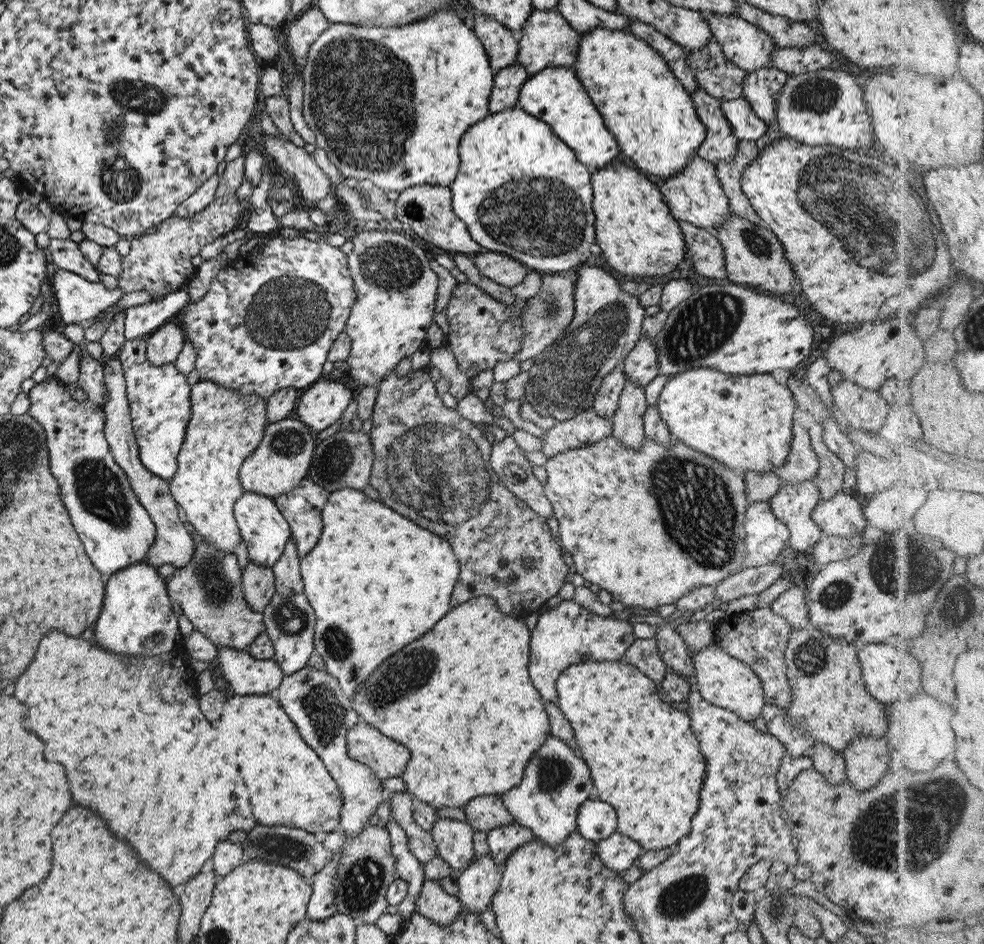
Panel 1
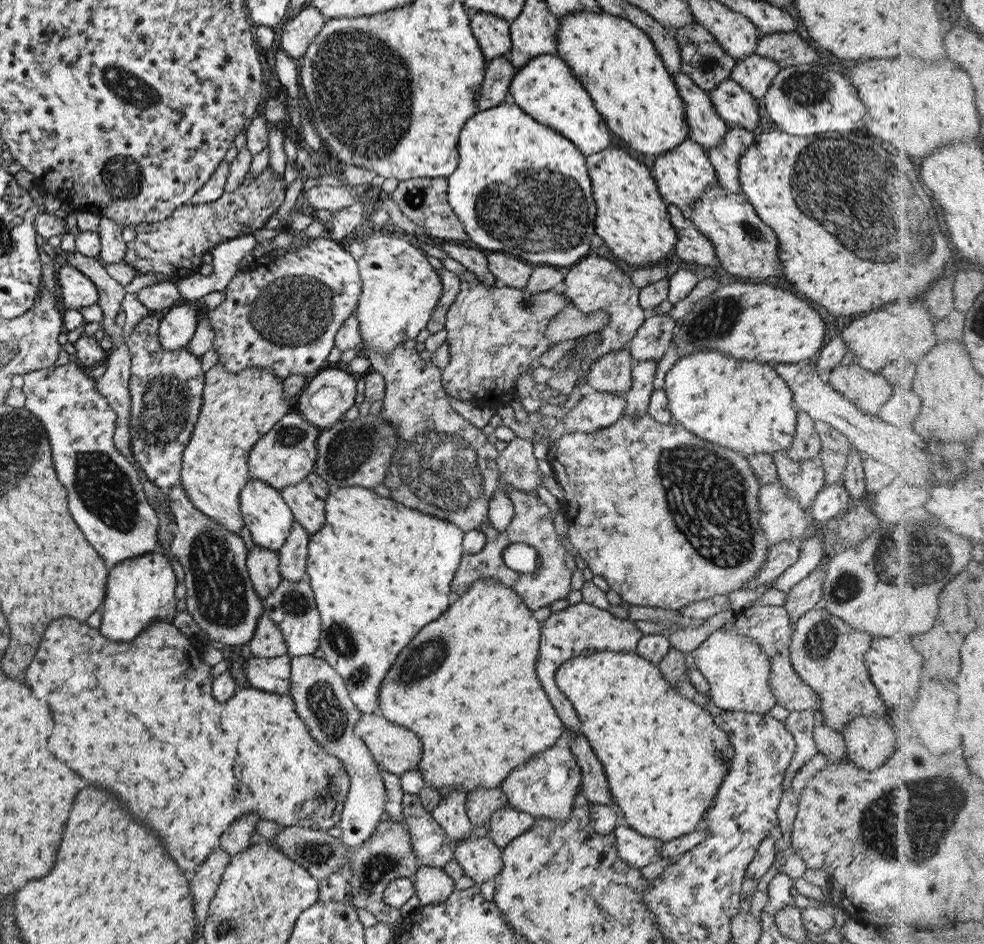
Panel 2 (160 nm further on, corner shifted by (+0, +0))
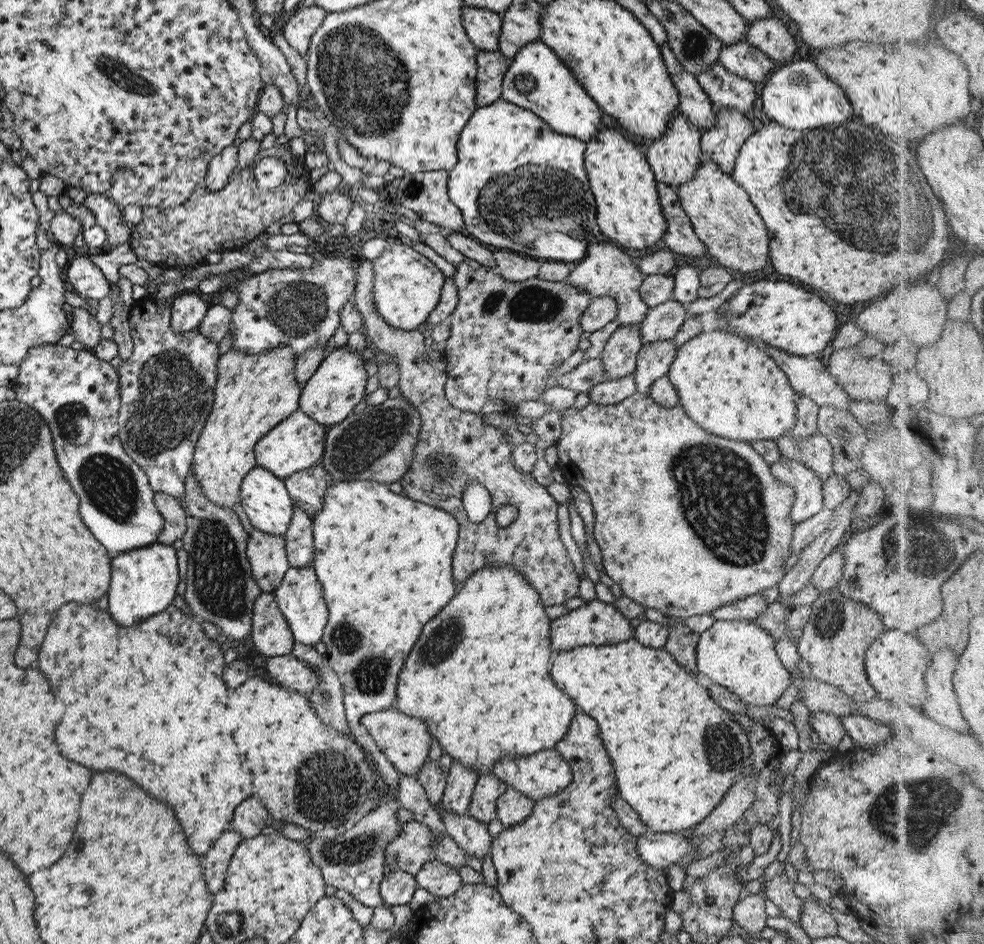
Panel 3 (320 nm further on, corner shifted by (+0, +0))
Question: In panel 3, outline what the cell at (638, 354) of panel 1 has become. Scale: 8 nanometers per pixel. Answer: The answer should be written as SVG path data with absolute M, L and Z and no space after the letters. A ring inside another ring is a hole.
M675 300L648 307L639 324L641 344L673 338L686 317L685 304Z

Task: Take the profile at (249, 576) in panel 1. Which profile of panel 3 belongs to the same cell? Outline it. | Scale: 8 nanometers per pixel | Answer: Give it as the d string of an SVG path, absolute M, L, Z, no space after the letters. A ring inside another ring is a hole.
M252 529L247 535L246 559L252 579L261 592L271 593L290 567L284 538L282 535L270 535L257 529Z

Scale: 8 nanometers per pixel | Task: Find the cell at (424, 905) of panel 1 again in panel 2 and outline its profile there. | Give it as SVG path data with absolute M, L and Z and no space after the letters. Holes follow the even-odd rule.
M419 865L411 881L419 906L442 903L454 891L454 880L437 867Z

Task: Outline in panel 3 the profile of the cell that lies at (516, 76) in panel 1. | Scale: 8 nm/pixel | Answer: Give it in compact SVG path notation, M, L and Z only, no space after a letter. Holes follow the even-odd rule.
M498 49L476 51L476 85L474 103L476 108L491 104L500 98L501 82L509 59Z

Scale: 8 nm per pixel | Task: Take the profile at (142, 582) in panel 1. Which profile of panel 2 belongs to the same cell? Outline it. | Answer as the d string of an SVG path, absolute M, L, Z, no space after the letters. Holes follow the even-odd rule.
M158 549L122 560L108 569L102 617L98 629L109 640L131 640L153 621L171 623L175 615L175 575L169 560Z

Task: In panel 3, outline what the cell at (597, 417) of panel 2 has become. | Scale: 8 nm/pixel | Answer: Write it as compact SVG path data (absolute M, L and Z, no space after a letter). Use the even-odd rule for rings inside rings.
M634 374L622 376L620 379L609 379L595 386L585 394L590 398L590 402L610 405L636 392Z

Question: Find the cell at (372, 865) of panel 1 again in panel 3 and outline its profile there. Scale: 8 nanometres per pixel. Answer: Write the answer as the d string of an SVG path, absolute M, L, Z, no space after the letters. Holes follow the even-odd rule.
M419 821L400 825L400 833L385 847L385 873L403 871L414 875L431 859L434 834Z

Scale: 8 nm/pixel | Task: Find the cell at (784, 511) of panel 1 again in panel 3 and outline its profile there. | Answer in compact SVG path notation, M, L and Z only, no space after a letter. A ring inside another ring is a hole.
M815 432L806 437L792 437L789 433L776 438L780 456L805 464L822 482L832 475L831 445L825 436Z

